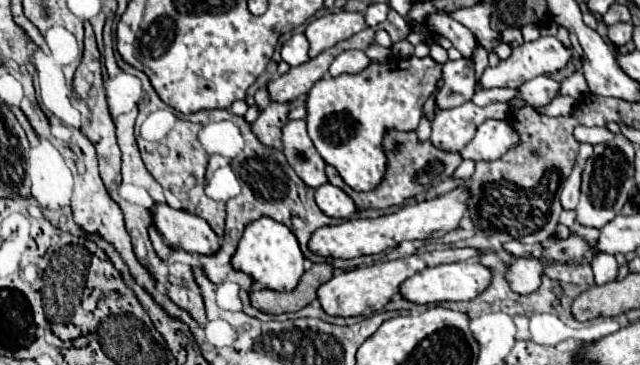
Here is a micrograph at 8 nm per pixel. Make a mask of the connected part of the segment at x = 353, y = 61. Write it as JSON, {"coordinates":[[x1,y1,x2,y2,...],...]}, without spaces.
{"coordinates":[[346,50,334,58,330,64,330,76,340,76,340,74,358,74,362,68,370,64,370,58,362,50]]}

